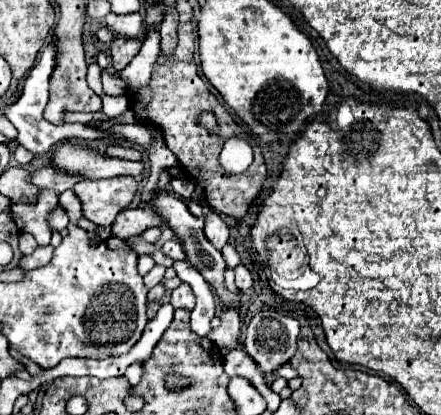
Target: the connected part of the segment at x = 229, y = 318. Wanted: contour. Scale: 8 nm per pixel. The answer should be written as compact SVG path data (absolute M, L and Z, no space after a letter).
M225 308L221 312L221 324L219 328L211 330L209 332L209 340L219 346L219 348L237 348L237 340L239 340L239 326L241 326L241 320L239 320L239 314L237 310L229 310Z

